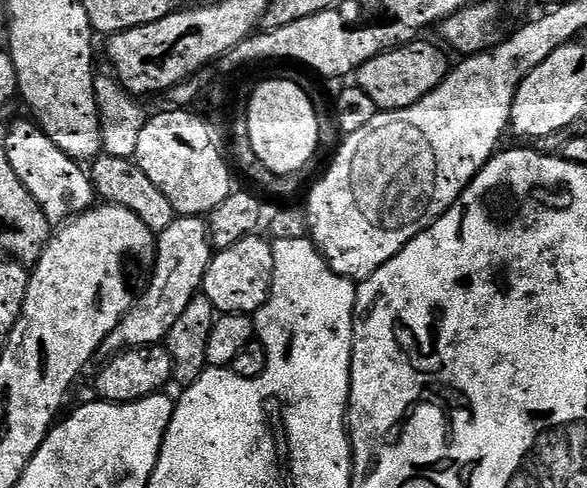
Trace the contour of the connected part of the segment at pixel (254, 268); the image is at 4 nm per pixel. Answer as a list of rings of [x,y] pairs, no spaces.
[[[246,237],[232,247],[213,253],[212,263],[206,268],[202,292],[220,314],[255,315],[266,304],[272,292],[274,256],[267,237]]]

